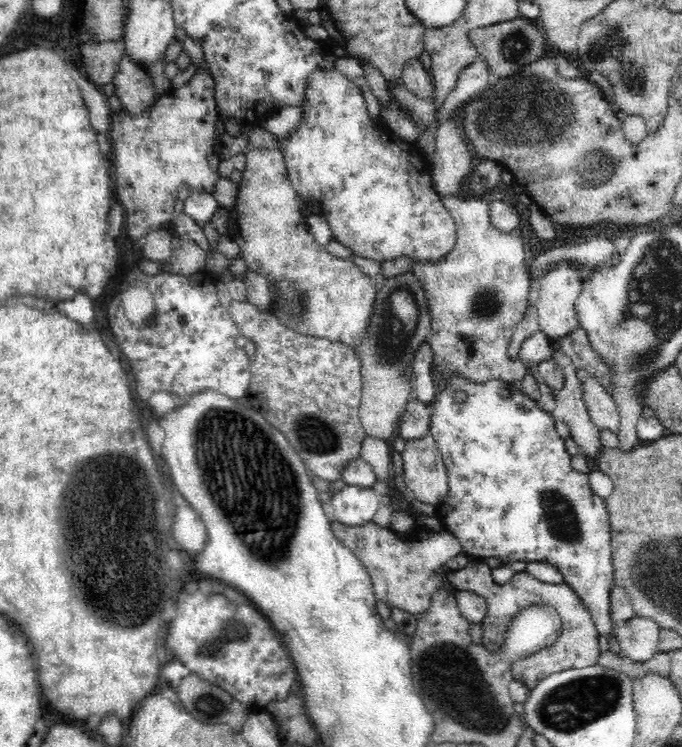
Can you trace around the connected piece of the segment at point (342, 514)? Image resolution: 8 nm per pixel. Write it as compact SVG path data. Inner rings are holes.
M344 486L342 492L336 492L330 498L336 522L346 526L362 526L366 522L372 522L378 506L382 504L380 496L376 496L372 488L360 486Z

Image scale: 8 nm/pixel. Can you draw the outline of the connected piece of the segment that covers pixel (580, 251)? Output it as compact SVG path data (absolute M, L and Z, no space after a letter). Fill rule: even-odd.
M584 238L584 242L578 242L574 246L562 246L554 248L548 252L542 252L538 256L538 262L532 262L532 270L548 270L554 264L558 264L560 258L572 258L574 264L582 268L598 268L598 266L608 266L610 260L616 254L616 246L608 238Z

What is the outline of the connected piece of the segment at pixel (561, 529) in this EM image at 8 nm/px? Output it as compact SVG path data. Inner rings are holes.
M450 378L446 386L442 386L442 390L438 392L436 400L430 402L430 434L436 438L436 444L444 456L444 464L446 464L446 472L448 472L448 496L444 498L444 502L438 506L438 518L444 526L444 530L452 532L464 548L464 554L468 556L476 556L478 560L486 560L486 558L500 558L504 564L514 564L514 562L548 562L552 566L556 566L560 570L560 574L564 576L564 582L568 586L572 586L572 590L582 598L582 602L586 604L588 612L592 614L596 628L600 632L600 636L610 638L610 634L614 636L614 622L612 622L612 614L610 614L610 590L612 586L616 586L614 582L614 562L612 562L612 530L610 530L610 514L608 514L608 504L604 502L604 498L600 498L598 494L594 494L592 486L590 486L590 478L588 474L578 474L572 466L570 466L570 454L566 452L566 440L558 436L556 428L554 428L554 416L546 414L544 410L538 408L538 402L528 398L522 390L518 390L518 386L510 386L502 380L488 380L486 384L470 384L464 378ZM512 388L512 394L508 398L502 398L500 390L508 390Z

